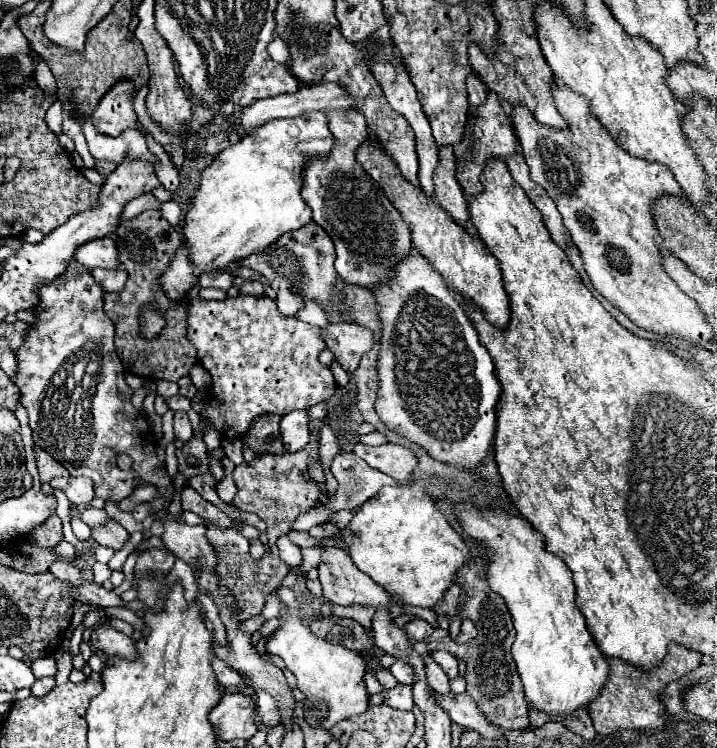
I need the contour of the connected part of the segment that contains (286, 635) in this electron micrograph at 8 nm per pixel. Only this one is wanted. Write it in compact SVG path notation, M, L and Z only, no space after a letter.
M278 589L278 593L280 601L286 603L290 611L286 615L286 621L268 641L266 651L268 655L278 655L286 663L286 669L296 677L296 685L304 693L304 719L308 721L308 725L332 729L332 725L336 725L338 721L364 713L368 709L368 691L364 685L366 663L362 655L346 649L344 645L332 645L312 635L302 619L296 617L298 601L294 597L294 591Z

